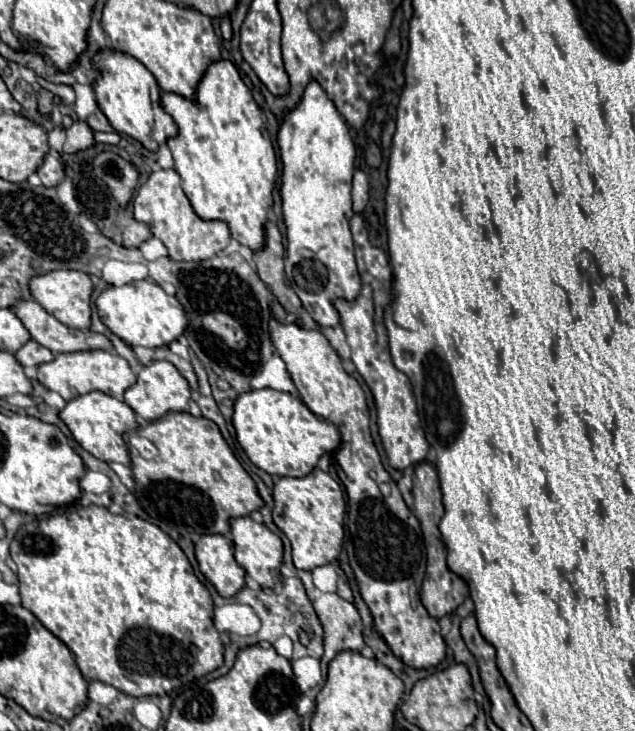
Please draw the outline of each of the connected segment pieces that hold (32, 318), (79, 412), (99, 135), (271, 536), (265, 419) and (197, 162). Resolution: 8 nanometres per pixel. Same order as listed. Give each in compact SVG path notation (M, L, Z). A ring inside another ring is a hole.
M34 300L20 302L18 306L14 306L14 312L28 328L32 338L38 344L50 348L54 354L80 350L112 350L112 342L104 334L68 328Z
M90 392L70 400L66 408L60 412L60 418L66 422L76 442L98 460L132 466L128 446L124 442L124 434L134 432L138 428L138 422L136 422L136 412L126 402L102 392Z
M101 132L94 133L94 139L96 143L103 143L108 145L117 145L121 138L117 132Z
M248 516L234 518L234 520L230 520L230 524L232 524L232 540L234 540L236 562L262 588L274 588L280 582L280 566L282 566L282 556L284 556L284 546L282 546L280 536L276 536L268 526L258 524Z
M272 388L250 390L238 396L232 422L246 456L272 476L308 476L322 454L340 446L340 432L334 424L312 414L304 402L292 394Z
M230 60L212 62L202 74L192 100L174 92L160 92L160 104L178 126L178 134L166 144L174 156L176 172L182 178L182 188L196 214L204 220L224 220L230 226L232 238L252 250L260 250L264 246L264 224L268 220L268 208L272 206L272 190L278 166L262 112L248 86L242 82L236 66Z

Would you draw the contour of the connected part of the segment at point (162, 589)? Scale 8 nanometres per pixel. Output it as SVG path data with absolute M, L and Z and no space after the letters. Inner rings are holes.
M88 506L80 510L72 510L70 514L56 514L56 516L46 516L38 520L38 526L28 524L24 526L14 542L10 544L10 556L18 566L18 580L20 580L20 596L22 596L22 606L30 610L54 636L58 636L76 656L76 664L80 672L84 674L86 680L100 680L104 684L110 684L118 688L120 692L128 696L164 696L172 690L178 690L184 686L184 682L192 682L224 664L224 646L220 640L218 630L214 628L212 622L212 610L214 602L210 598L208 588L198 580L194 574L194 568L190 566L186 554L180 550L180 546L156 524L146 522L138 516L116 516L110 514L108 508L104 506Z

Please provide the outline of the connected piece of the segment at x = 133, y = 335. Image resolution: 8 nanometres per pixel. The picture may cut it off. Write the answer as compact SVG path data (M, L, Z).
M140 280L124 286L110 286L98 296L96 308L100 320L130 346L146 346L146 348L168 346L170 342L174 342L184 334L188 324L186 310L182 308L182 304L174 296L168 296L162 290L162 286L152 280Z

